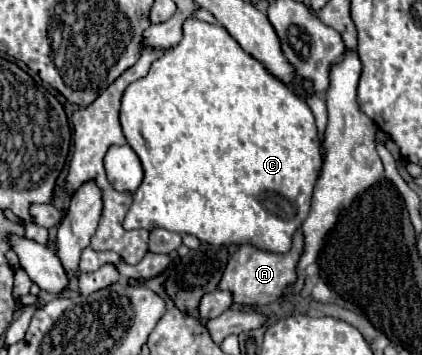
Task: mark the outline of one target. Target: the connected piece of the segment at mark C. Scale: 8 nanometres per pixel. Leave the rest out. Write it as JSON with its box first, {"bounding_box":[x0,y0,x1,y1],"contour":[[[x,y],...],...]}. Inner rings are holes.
{"bounding_box":[120,17,322,253],"contour":[[[188,17],[182,25],[184,37],[178,45],[166,49],[162,57],[158,57],[148,75],[130,83],[122,95],[122,109],[120,109],[120,125],[126,135],[126,143],[136,151],[136,155],[142,161],[144,167],[144,181],[134,193],[134,201],[126,213],[124,219],[124,229],[152,229],[152,227],[164,227],[168,231],[180,233],[180,235],[196,235],[202,243],[210,245],[242,245],[242,243],[252,243],[264,251],[272,253],[286,253],[292,245],[292,235],[294,231],[304,223],[310,211],[310,197],[312,189],[316,185],[318,169],[322,165],[320,151],[318,151],[318,133],[316,133],[316,123],[310,107],[306,105],[304,99],[294,95],[282,81],[272,77],[266,67],[250,57],[228,33],[224,27],[200,21],[196,17]]]}

